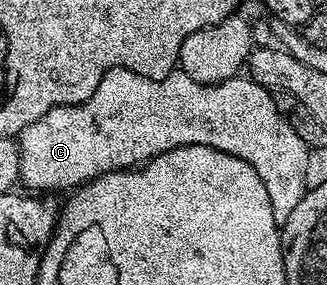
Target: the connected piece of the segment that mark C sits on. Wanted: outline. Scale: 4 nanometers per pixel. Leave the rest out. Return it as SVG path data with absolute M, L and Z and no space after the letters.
M111 68L102 78L102 82L98 82L98 90L94 90L94 94L90 98L86 98L84 104L67 104L66 106L52 108L46 114L42 114L42 118L38 118L38 122L30 122L30 126L26 126L20 131L18 137L20 145L20 180L22 184L28 187L25 189L35 190L40 194L52 194L55 188L72 190L107 172L135 169L141 164L148 163L149 160L153 160L158 154L166 154L166 150L174 150L178 146L210 146L214 150L222 150L226 154L232 154L234 158L242 158L242 162L250 162L250 166L254 166L254 170L258 170L258 178L262 178L262 182L270 194L270 206L274 210L274 218L277 224L283 226L286 218L290 218L290 214L294 214L298 202L302 202L305 192L308 191L306 186L306 158L308 157L309 147L304 144L301 138L298 138L298 134L294 132L290 120L286 118L284 113L280 112L279 106L276 105L276 99L277 97L269 89L257 84L251 78L245 78L243 75L232 76L228 80L223 80L220 84L203 84L194 78L190 78L182 70L171 72L169 76L161 80L155 80L125 68Z

